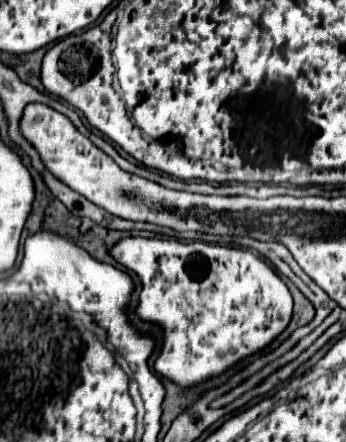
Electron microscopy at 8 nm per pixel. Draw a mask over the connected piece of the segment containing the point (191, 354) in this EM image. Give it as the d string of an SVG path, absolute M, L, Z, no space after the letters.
M129 237L119 241L111 255L115 261L135 271L143 283L137 315L163 327L163 351L155 361L157 373L181 387L191 387L203 379L223 373L233 363L269 345L289 323L293 299L279 275L255 253L243 247L209 245L203 241L182 242L172 238Z

